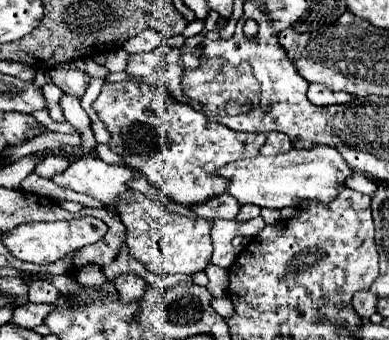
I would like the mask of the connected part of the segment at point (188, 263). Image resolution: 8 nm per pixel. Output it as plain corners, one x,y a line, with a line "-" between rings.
128,190
122,198
116,200
124,226
126,226
126,244
136,260
140,260
150,272
156,274
194,274
208,266
212,258
212,222
204,218
188,218
172,212
172,220
168,218
168,210
144,196
142,192

